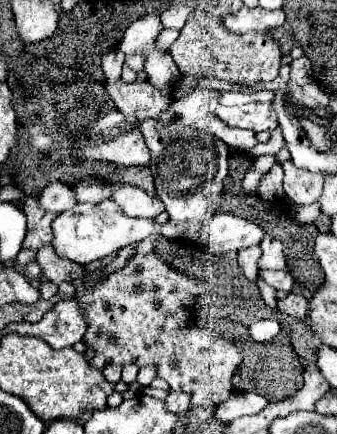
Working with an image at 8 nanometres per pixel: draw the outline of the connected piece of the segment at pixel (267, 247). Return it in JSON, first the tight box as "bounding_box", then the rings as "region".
{"bounding_box":[259,235,285,269],"region":[[[265,235],[261,241],[263,255],[259,259],[259,269],[285,269],[285,253],[283,253],[283,243],[273,239],[271,235]]]}

